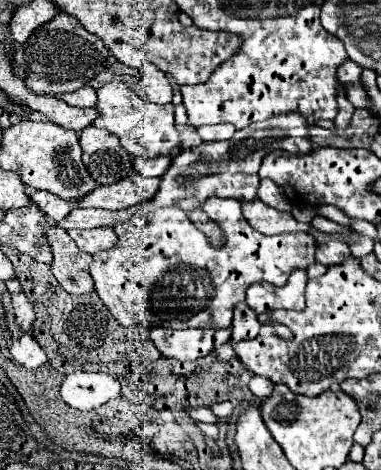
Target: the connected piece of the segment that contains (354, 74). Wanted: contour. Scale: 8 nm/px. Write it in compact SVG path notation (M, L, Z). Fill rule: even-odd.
M348 59L336 69L336 77L338 77L338 81L344 83L344 85L346 85L348 81L360 83L360 73L362 73L362 67L356 65L354 61L348 61Z

